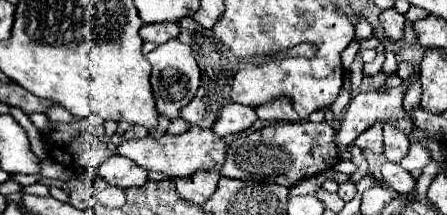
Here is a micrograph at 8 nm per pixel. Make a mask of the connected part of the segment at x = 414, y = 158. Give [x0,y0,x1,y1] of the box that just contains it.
[399,142,431,172]

